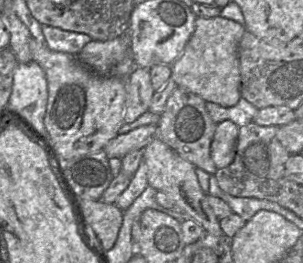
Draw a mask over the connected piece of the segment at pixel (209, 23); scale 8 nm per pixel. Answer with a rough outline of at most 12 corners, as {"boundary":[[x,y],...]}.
{"boundary":[[197,17],[171,65],[178,87],[225,108],[241,98],[244,25]]}

